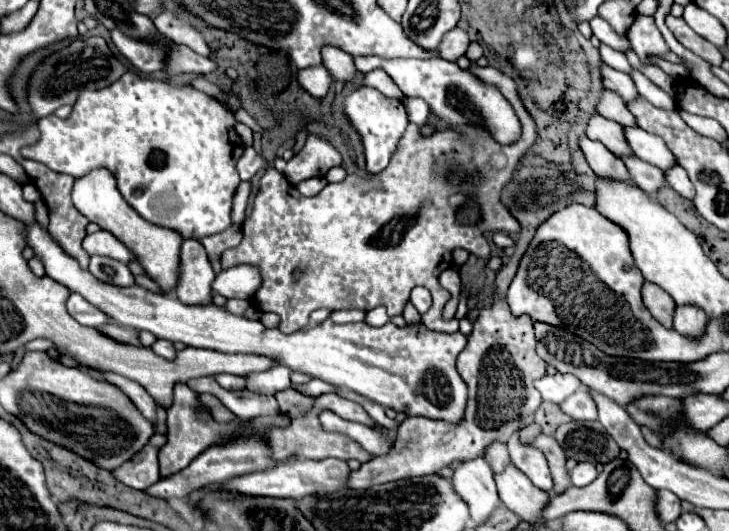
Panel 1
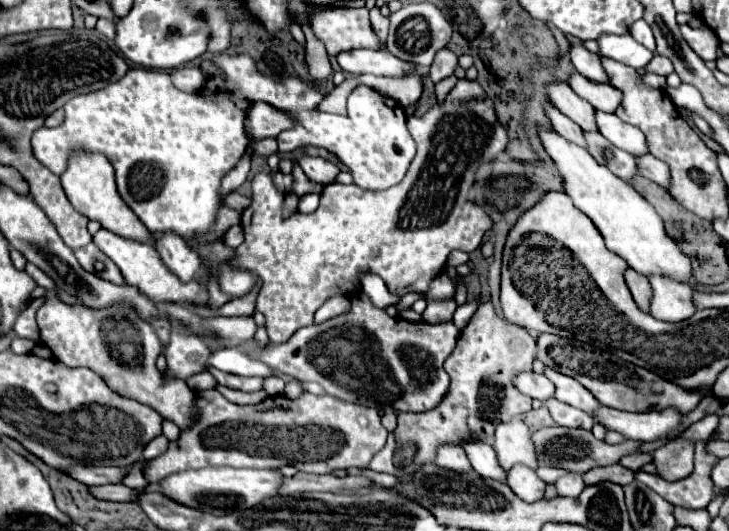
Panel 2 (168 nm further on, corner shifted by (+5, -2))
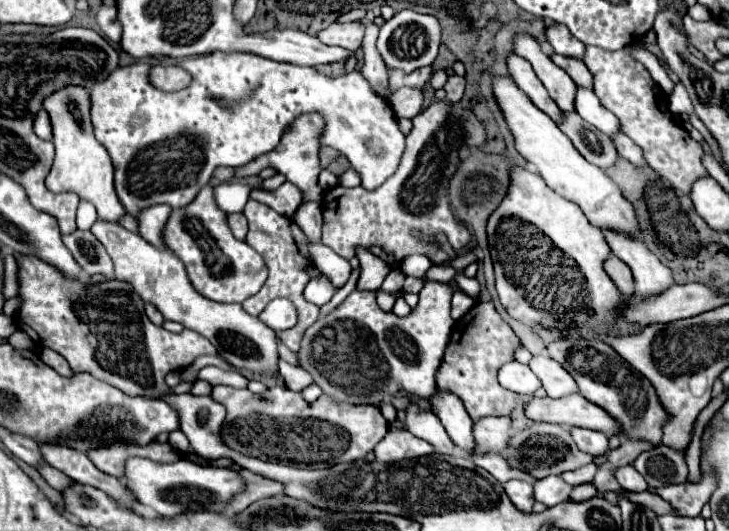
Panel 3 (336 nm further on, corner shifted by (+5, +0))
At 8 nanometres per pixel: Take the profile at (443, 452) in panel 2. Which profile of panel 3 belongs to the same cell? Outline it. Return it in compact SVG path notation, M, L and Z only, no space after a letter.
M409 405L407 409L407 425L409 431L415 433L415 437L425 439L435 447L437 453L453 453L455 445L449 439L447 431L443 429L439 417L427 409L421 409L417 405Z

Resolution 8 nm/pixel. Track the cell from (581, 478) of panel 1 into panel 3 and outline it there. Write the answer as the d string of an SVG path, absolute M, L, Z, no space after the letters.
M549 475L535 483L535 499L541 501L545 507L553 507L557 503L567 501L571 497L571 491L573 485L565 483L559 475Z

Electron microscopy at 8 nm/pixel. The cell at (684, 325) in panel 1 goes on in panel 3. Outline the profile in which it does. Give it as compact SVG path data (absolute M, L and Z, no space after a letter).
M603 231L611 251L625 261L635 277L635 297L647 299L655 297L675 285L673 273L663 265L641 241L635 241L627 235L615 231Z

